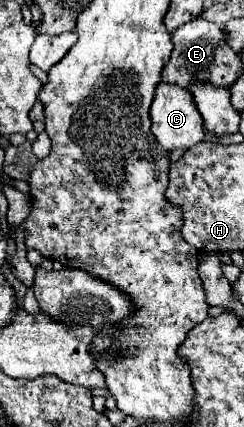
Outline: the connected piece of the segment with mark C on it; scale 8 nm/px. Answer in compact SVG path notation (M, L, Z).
M160 81L154 93L154 101L150 107L150 117L152 117L152 133L158 139L158 143L170 151L174 151L176 147L192 147L196 143L200 143L204 139L204 121L202 115L198 113L192 95L174 85L174 83L164 83Z

